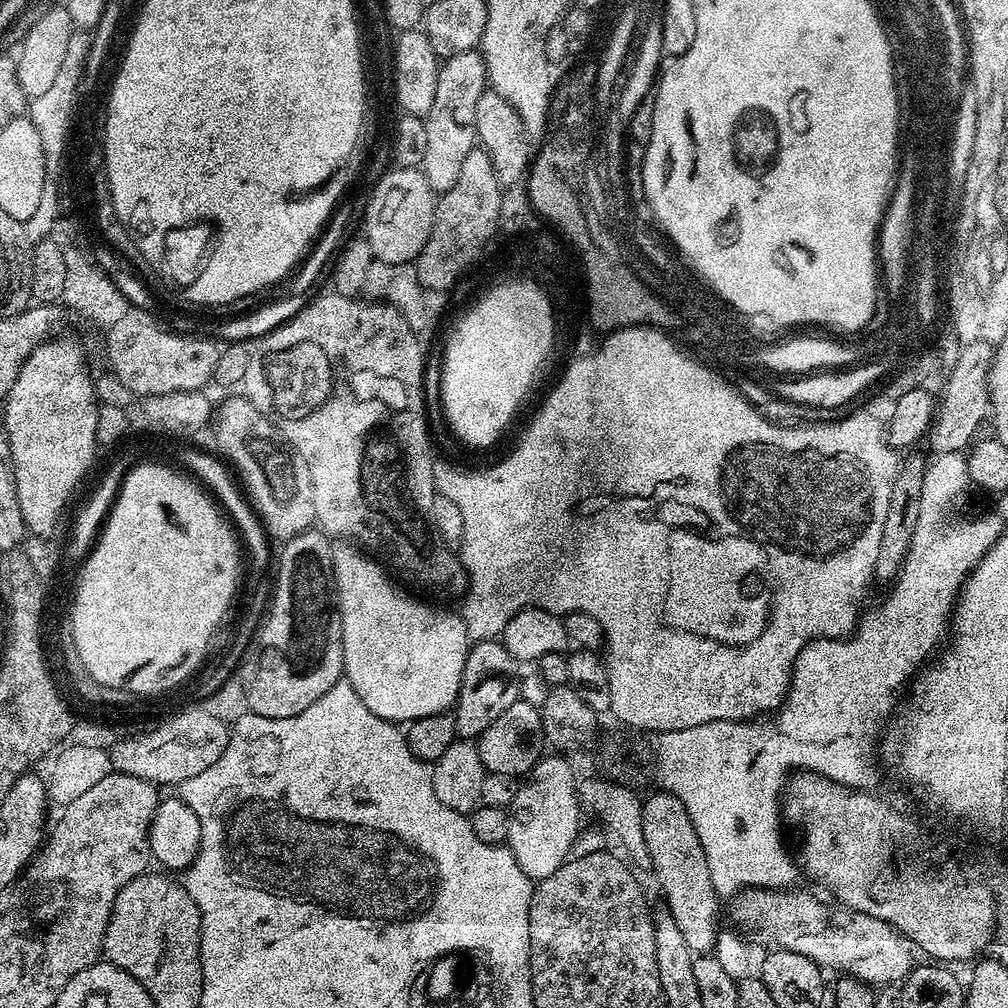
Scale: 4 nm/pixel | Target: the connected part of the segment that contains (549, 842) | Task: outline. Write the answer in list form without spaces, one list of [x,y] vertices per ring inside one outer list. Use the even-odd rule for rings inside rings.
[[[548,754],[541,757],[539,763],[517,787],[514,802],[508,809],[507,847],[514,854],[515,861],[518,862],[522,872],[533,882],[545,880],[558,870],[558,866],[565,863],[580,833],[578,824],[580,818],[582,819],[582,811],[577,796],[578,775],[576,776],[567,760],[569,760],[567,757],[560,754]]]

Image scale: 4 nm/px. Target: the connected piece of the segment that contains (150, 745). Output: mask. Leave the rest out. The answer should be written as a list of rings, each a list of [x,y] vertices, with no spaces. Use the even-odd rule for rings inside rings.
[[[185,707],[171,717],[171,724],[154,732],[145,741],[129,741],[120,744],[111,754],[112,767],[122,774],[134,774],[134,778],[148,780],[151,784],[179,786],[184,781],[210,770],[218,762],[220,750],[224,747],[224,728],[204,713],[196,713]]]

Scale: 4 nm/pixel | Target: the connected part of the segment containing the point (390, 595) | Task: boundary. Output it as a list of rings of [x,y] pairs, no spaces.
[[[351,542],[333,543],[331,550],[330,579],[340,614],[343,679],[354,686],[362,706],[397,726],[447,713],[459,698],[470,649],[463,615],[417,598],[401,587],[381,563]]]

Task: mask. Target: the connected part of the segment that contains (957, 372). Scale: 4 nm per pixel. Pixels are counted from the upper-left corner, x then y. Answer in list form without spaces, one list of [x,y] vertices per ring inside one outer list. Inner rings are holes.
[[[988,341],[973,342],[961,348],[960,356],[948,378],[946,390],[940,394],[934,423],[929,428],[928,443],[935,455],[965,451],[975,439],[980,422],[987,419],[990,409],[988,370],[995,347]]]

